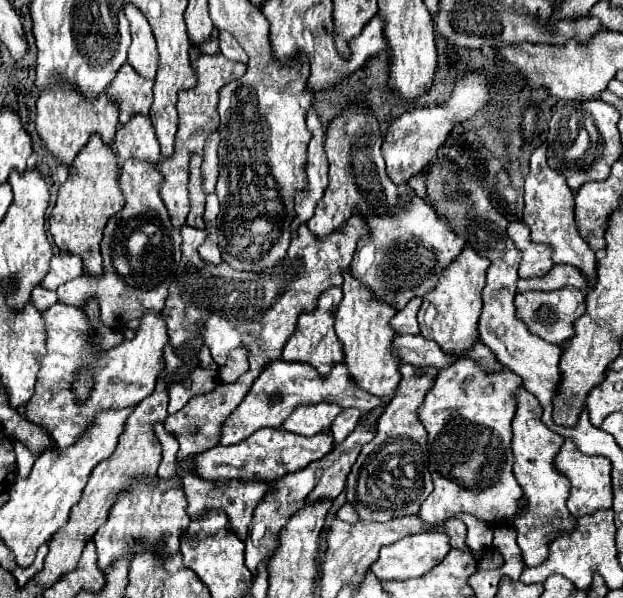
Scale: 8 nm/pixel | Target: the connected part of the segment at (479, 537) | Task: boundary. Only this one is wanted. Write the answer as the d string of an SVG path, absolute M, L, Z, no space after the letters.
M462 515L458 519L462 519L466 523L466 527L468 527L466 545L470 545L470 547L478 545L476 553L480 553L482 549L492 547L492 527L490 525L486 525L484 521L478 521L476 517L468 517L468 515Z

